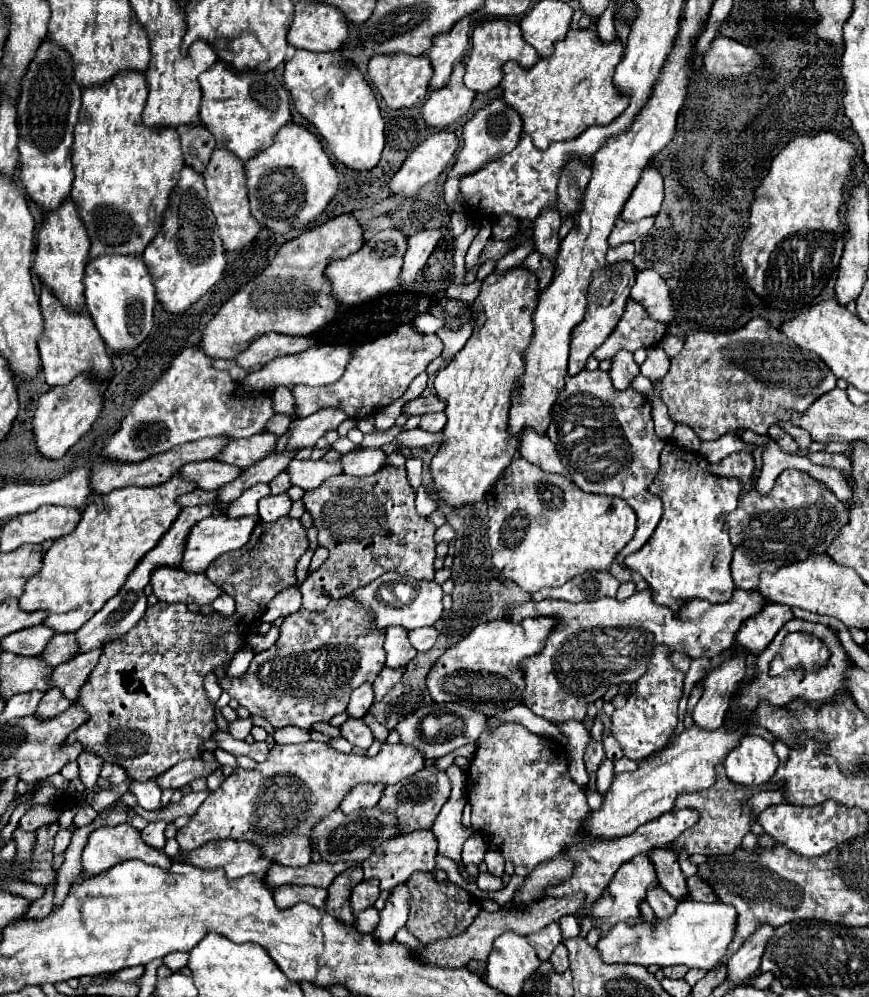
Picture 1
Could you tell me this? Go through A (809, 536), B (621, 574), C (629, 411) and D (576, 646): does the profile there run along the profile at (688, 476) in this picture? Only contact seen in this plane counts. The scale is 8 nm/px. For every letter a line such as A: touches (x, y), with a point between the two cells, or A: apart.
A: touches (727, 512)
B: touches (630, 569)
C: touches (662, 506)
D: touches (688, 601)

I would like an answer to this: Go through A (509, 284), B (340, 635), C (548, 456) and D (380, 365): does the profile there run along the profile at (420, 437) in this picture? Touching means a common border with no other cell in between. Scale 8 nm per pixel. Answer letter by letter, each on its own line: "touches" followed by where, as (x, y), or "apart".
A: touches (443, 439)
B: apart
C: apart
D: apart

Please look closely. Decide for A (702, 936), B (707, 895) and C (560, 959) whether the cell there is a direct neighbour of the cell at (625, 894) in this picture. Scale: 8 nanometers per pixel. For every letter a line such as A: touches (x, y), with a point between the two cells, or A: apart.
A: touches (620, 922)
B: apart
C: apart

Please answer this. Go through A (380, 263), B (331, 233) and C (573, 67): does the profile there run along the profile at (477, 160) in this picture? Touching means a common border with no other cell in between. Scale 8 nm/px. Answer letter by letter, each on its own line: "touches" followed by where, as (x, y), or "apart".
A: apart
B: apart
C: touches (514, 110)

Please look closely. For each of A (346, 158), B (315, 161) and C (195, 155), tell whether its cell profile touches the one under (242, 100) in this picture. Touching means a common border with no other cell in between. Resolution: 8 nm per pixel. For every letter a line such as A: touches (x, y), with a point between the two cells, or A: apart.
A: touches (287, 89)
B: touches (271, 144)
C: touches (210, 132)

